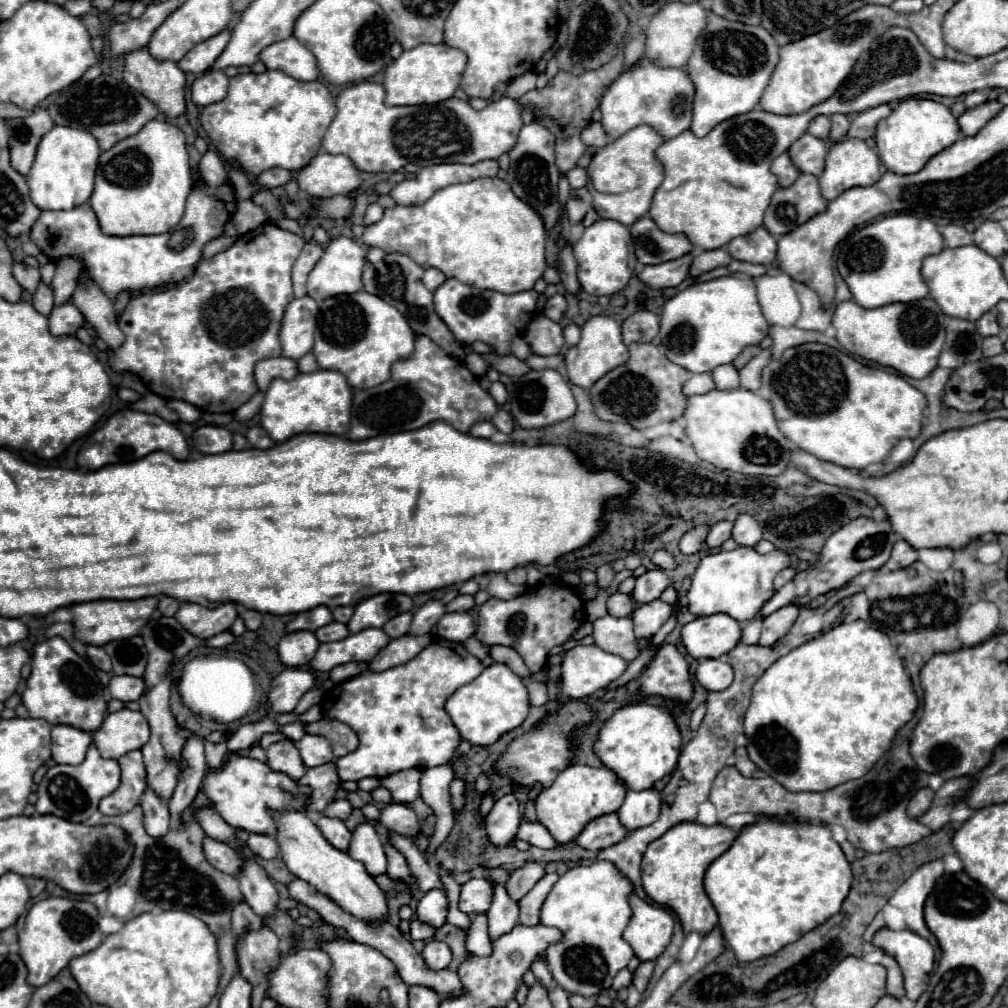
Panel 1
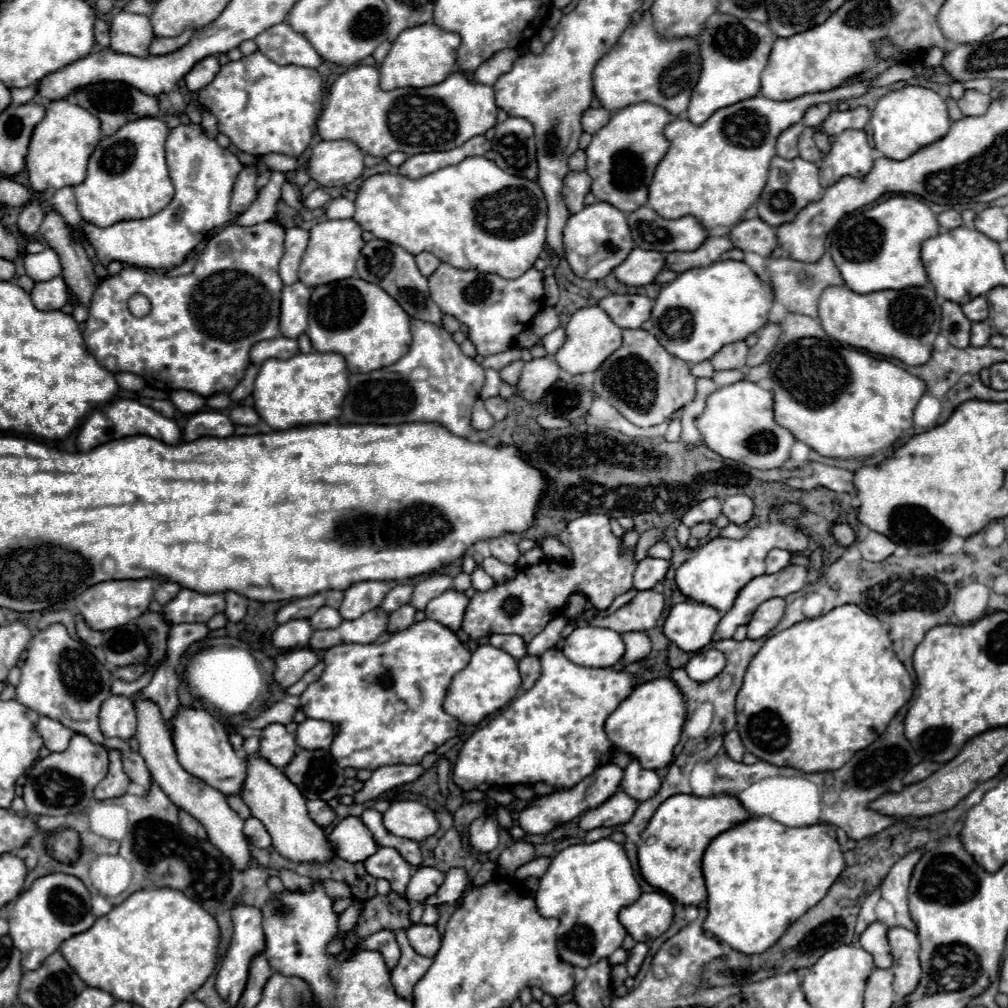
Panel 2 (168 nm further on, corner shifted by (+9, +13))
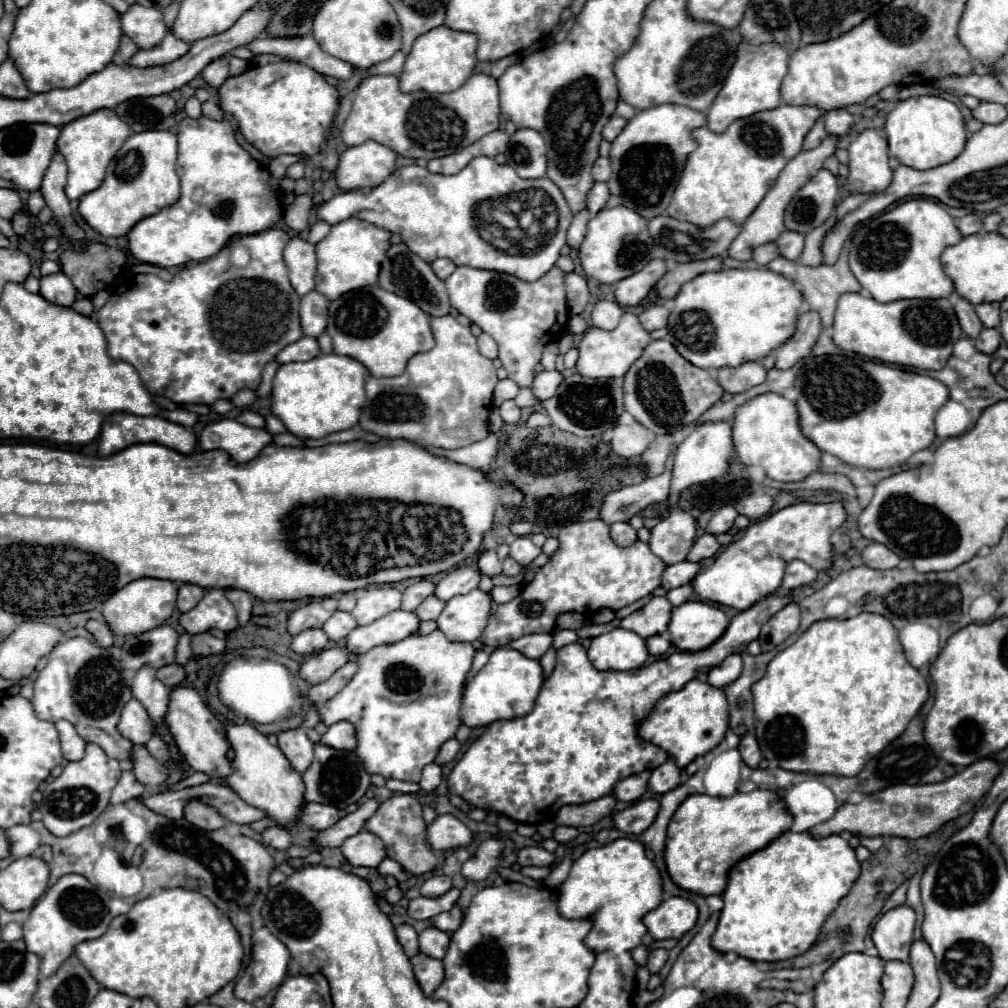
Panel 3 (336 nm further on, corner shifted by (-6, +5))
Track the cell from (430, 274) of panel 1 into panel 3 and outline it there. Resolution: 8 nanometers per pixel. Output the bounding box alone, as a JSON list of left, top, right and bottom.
[431,259,457,279]

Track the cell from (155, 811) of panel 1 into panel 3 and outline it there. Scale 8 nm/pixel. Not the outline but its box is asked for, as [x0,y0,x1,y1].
[31,637,133,765]

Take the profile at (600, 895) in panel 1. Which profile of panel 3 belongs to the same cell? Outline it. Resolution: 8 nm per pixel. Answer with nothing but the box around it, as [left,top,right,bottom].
[559,839,661,953]

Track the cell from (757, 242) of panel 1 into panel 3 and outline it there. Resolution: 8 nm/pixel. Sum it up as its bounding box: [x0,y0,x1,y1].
[775,231,803,259]

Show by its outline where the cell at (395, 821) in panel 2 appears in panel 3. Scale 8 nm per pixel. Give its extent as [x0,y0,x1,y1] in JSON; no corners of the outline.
[427,815,471,849]

